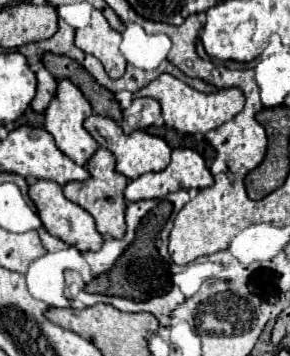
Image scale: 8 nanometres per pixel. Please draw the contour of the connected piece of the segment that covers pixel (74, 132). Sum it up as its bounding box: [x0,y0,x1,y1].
[45,79,97,165]

